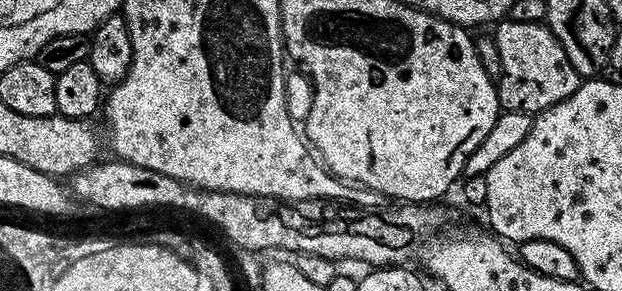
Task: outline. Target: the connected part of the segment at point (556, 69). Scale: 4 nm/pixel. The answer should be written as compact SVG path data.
M505 19L495 26L496 53L500 56L503 69L516 84L523 112L539 115L560 107L580 89L582 78L572 65L564 44L556 37L547 24L523 25L520 21Z

